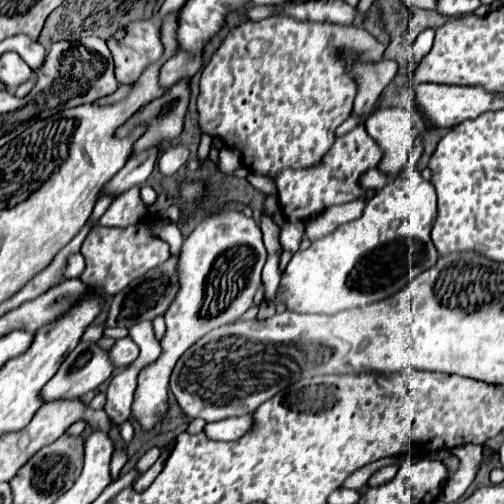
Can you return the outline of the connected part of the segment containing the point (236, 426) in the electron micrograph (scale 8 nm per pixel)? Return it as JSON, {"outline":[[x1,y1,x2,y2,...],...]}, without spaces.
{"outline":[[240,416,240,418,228,418,220,422,212,422,204,426,204,434,210,440,236,440,244,436,244,430,252,426,252,416]]}

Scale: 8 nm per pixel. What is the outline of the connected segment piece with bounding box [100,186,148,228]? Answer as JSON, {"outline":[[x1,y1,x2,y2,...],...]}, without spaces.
{"outline":[[130,188,128,192,120,194,110,208,106,210,106,214,100,218,102,226,130,226,136,224,140,220,144,220,144,216,148,216,146,206,140,200,140,192,138,188]]}

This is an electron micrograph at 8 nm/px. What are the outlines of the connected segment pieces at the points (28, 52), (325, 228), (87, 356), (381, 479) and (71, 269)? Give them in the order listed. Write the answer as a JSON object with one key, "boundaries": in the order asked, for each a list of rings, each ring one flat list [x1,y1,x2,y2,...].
{"boundaries":[[[14,36,10,48,24,58,24,62,32,68,32,72,36,72,36,68,42,66,46,60,44,46,40,46,38,42,32,42,28,36]],[[358,198,358,200,354,200,354,202,338,204,338,206,332,206,332,208,324,210,320,216,316,216,316,218,312,218,312,220,308,222,308,226,304,228,306,236,308,236,310,240,316,240,316,238,324,236,326,232,332,232,336,226,346,224,346,222,350,222,350,220,356,220,356,218,362,214,366,202,368,202,368,200]],[[80,342,40,390,40,400,54,402,80,398,86,392,96,390,112,372,114,366,108,360,106,350,96,344]],[[394,464,394,466,380,468,380,470,372,476,372,480,368,480,368,486,380,486,380,484,386,484,388,480,392,480,392,478,396,476,396,472,398,472,398,466,396,466,396,464]],[[70,256,64,278,66,276,80,276,82,272,84,272,84,256]]]}

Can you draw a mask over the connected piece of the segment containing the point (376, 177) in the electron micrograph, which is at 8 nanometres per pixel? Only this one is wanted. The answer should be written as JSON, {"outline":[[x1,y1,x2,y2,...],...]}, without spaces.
{"outline":[[372,168,372,170,368,170,368,172,364,172,360,176,360,186,366,188,366,190,370,190,370,188,372,190,380,190,386,184,388,184,388,178,378,168]]}

